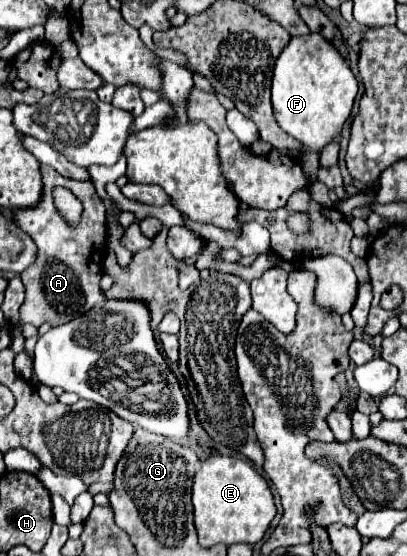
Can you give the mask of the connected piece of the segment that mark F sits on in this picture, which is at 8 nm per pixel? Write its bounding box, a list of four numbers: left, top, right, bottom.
[271,34,357,152]

